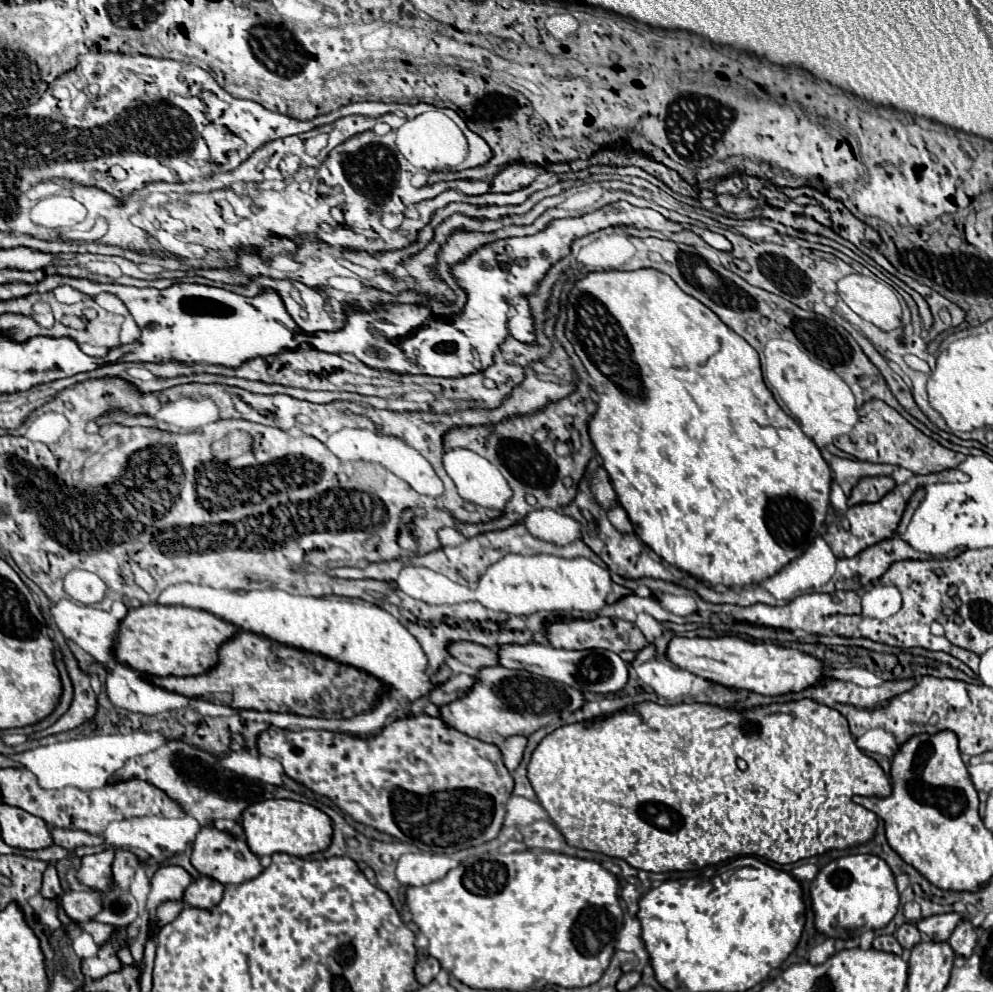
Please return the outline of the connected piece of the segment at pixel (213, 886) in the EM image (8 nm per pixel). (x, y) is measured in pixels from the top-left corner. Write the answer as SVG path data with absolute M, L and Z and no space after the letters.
M202 876L190 884L190 888L184 892L184 900L196 908L212 908L222 900L222 894L224 894L224 886L220 882Z

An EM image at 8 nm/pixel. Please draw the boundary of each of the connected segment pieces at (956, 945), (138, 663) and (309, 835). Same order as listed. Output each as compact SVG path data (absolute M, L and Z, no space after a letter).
M960 920L948 942L956 954L970 956L976 946L976 928L970 924L970 920Z
M142 604L130 608L118 626L114 656L120 664L142 674L154 676L198 676L210 670L218 660L218 648L232 638L238 628L216 618L206 610L186 606Z
M264 800L250 806L244 812L242 826L246 832L246 842L256 856L272 856L276 852L284 852L290 856L308 856L314 852L322 852L332 842L332 820L318 808L294 800Z

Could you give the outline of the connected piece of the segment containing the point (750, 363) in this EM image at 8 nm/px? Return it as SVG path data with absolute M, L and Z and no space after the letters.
M640 268L632 272L610 270L610 272L590 272L574 284L566 302L566 328L564 334L574 346L574 352L582 360L586 372L594 380L594 392L600 396L598 410L588 422L588 432L596 452L602 458L610 482L618 494L622 508L626 510L636 536L650 546L668 564L686 570L696 578L708 580L724 586L744 586L750 582L760 582L774 576L784 564L798 558L810 542L820 536L828 504L830 504L830 466L822 458L818 446L802 432L796 420L792 420L774 400L772 392L766 388L760 370L758 352L732 328L728 328L710 308L706 308L696 298L680 290L680 286L660 270Z

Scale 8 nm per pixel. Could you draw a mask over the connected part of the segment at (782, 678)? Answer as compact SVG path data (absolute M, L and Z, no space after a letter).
M674 636L668 642L666 656L672 664L692 672L694 676L706 678L710 682L728 688L744 688L764 696L800 692L816 684L818 680L826 678L826 666L810 654L766 642L748 642L738 636L720 636L720 638Z

